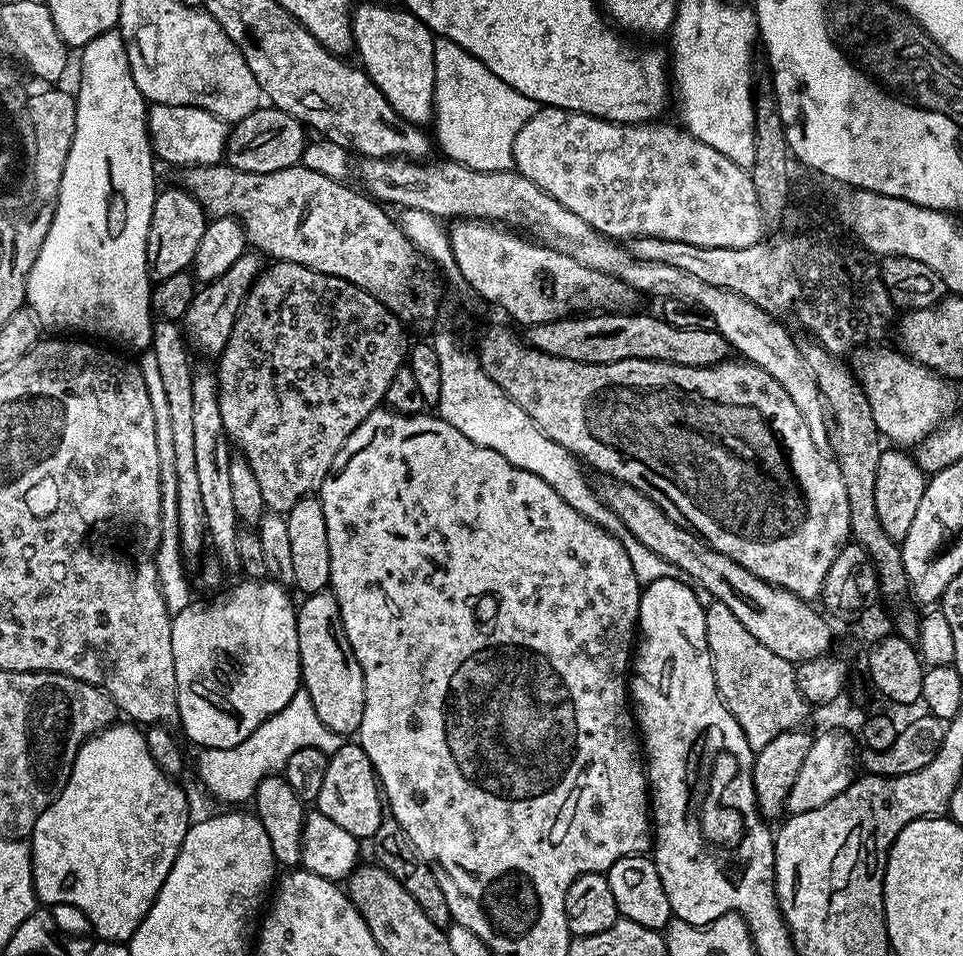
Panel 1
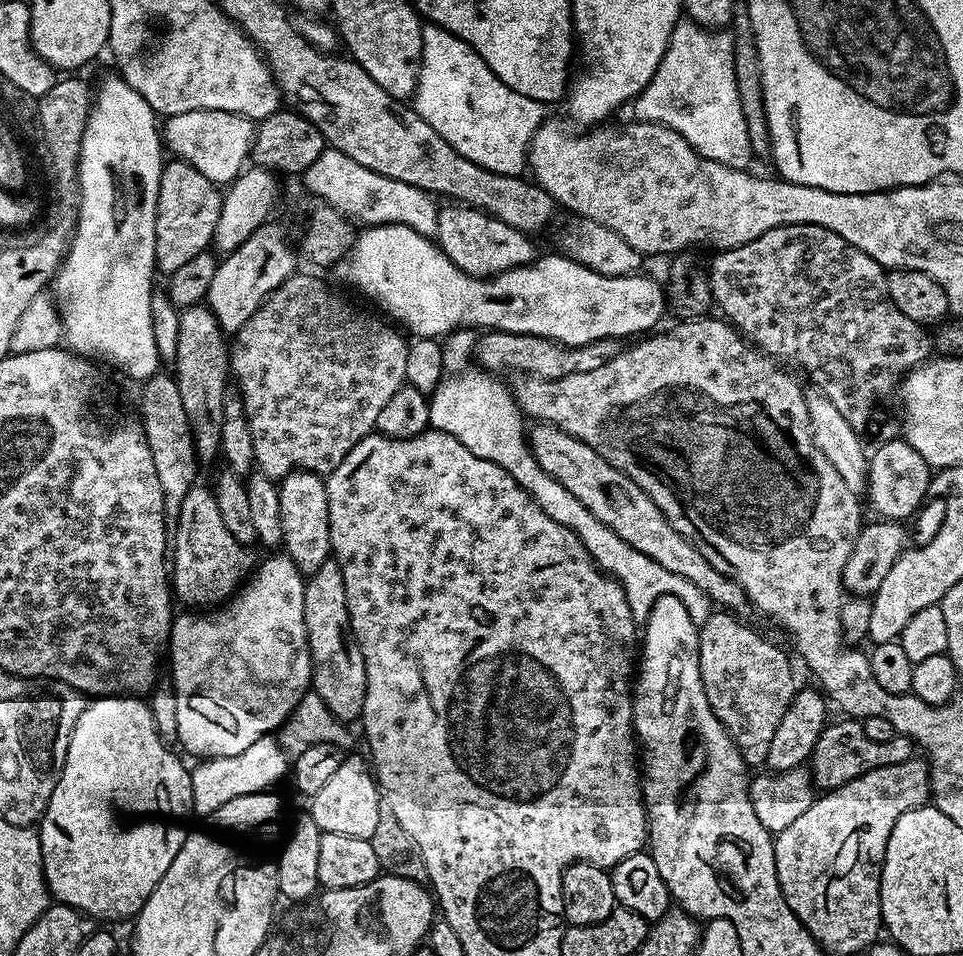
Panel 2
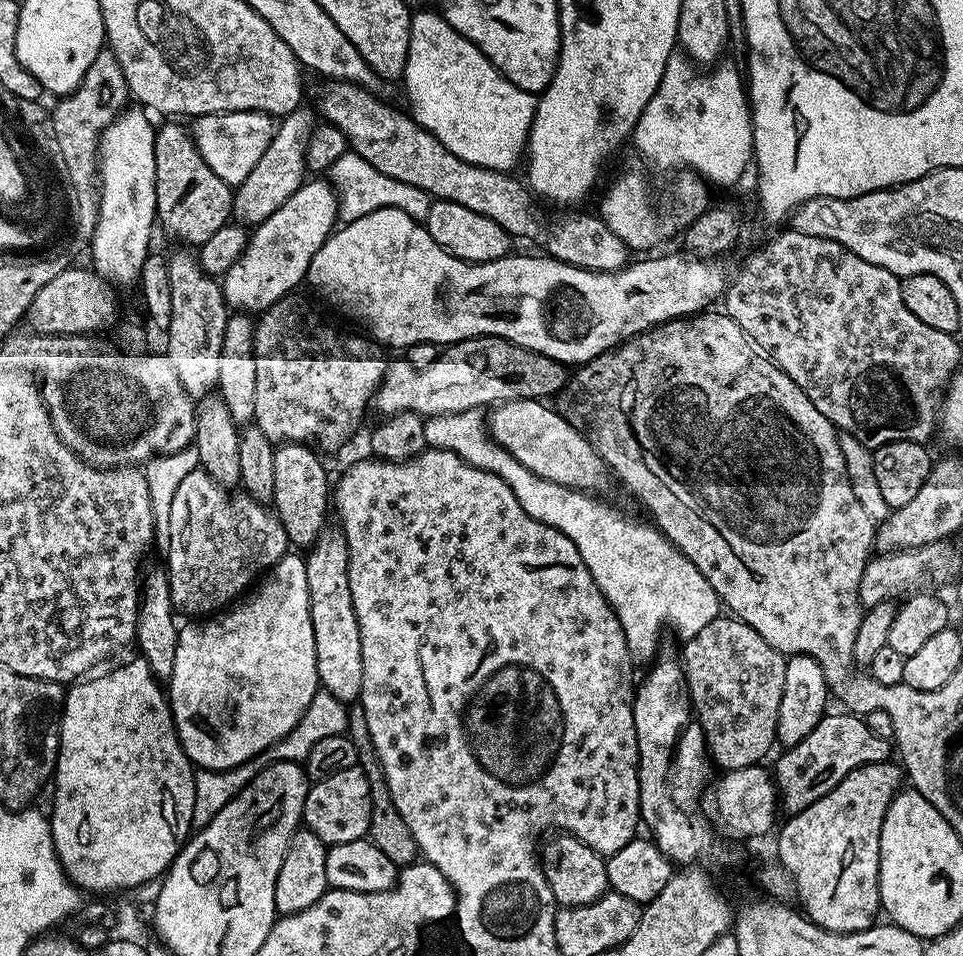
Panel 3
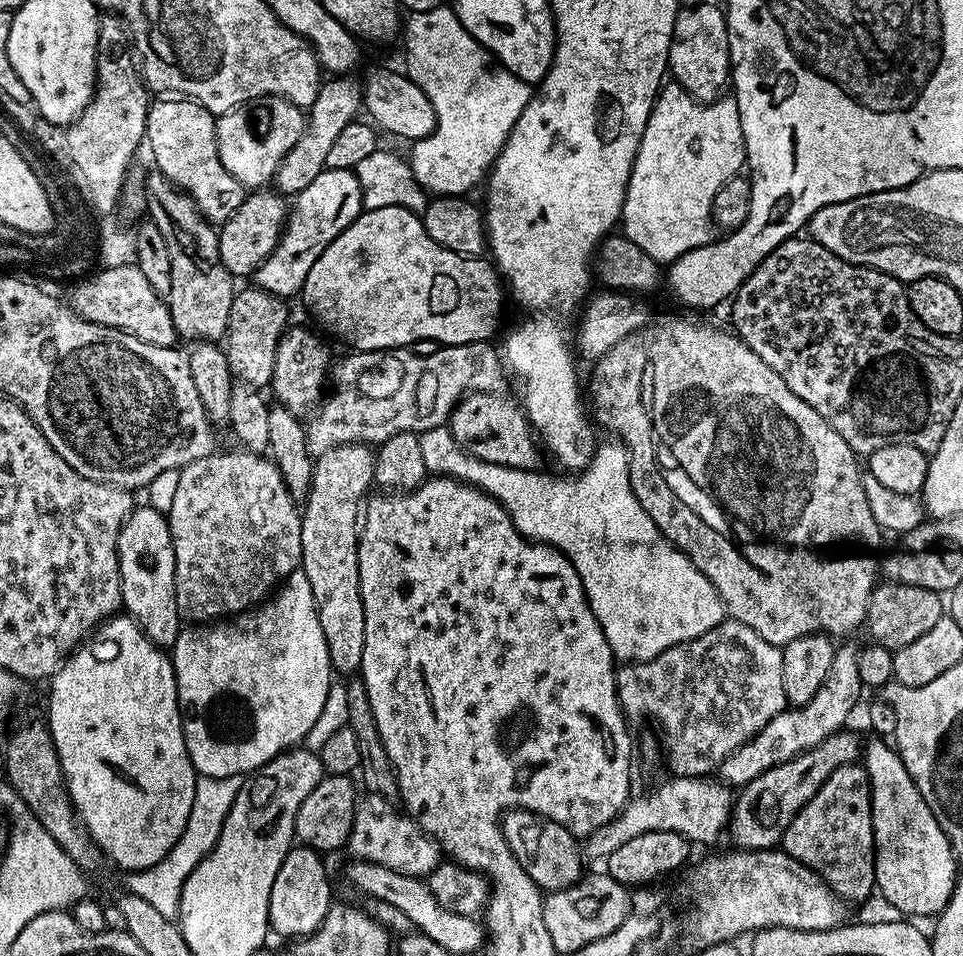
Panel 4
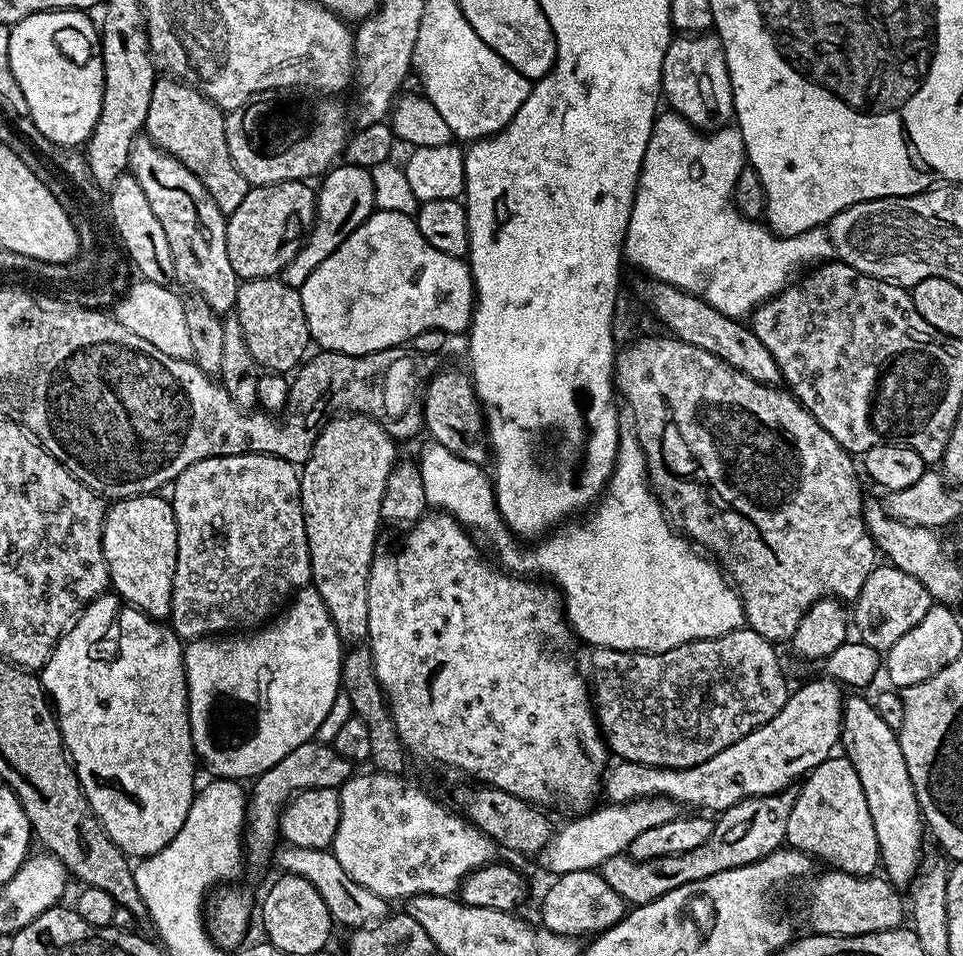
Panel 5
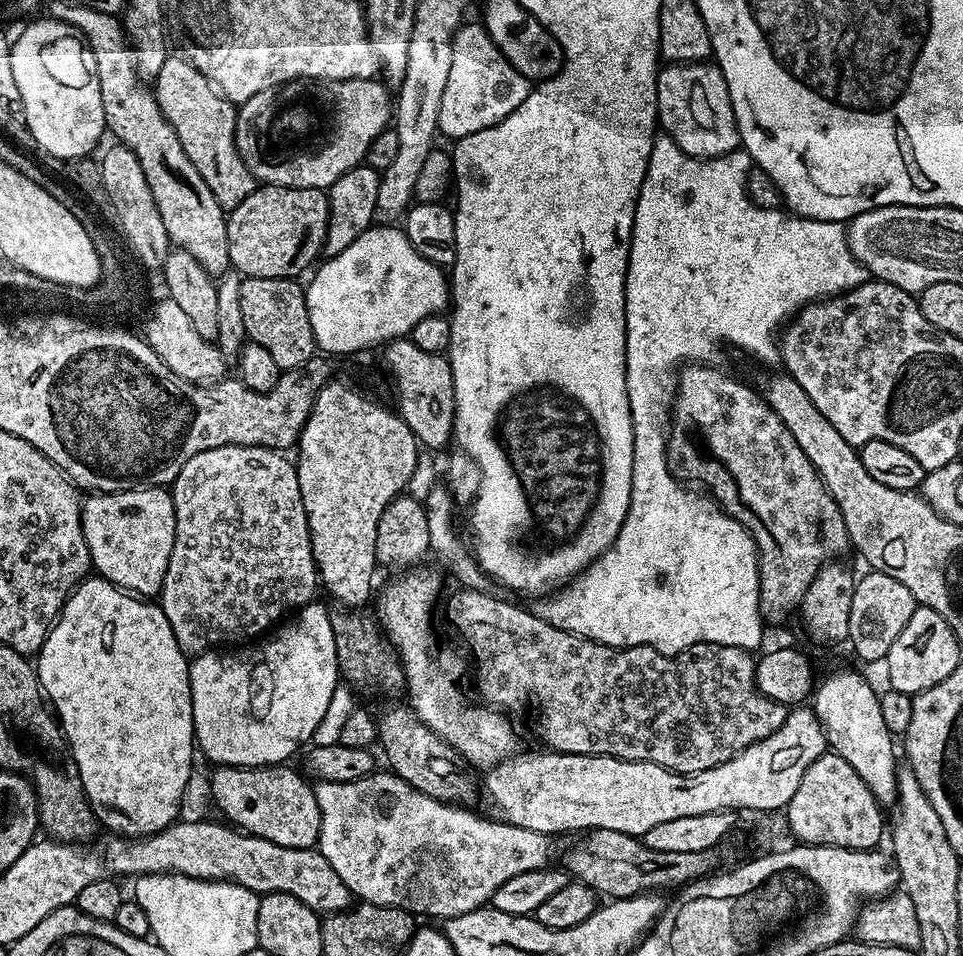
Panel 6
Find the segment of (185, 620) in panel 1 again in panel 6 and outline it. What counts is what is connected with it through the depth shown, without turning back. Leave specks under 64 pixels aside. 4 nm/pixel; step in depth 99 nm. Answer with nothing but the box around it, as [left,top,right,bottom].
[189,604,338,768]

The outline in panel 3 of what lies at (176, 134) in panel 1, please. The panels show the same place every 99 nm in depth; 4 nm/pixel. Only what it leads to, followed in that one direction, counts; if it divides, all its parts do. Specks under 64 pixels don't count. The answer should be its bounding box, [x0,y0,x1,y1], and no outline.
[190,112,274,186]

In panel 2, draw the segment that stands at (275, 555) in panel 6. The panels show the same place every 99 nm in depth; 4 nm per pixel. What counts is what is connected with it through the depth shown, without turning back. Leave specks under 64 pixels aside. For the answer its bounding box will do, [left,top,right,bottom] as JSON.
[170,486,253,610]

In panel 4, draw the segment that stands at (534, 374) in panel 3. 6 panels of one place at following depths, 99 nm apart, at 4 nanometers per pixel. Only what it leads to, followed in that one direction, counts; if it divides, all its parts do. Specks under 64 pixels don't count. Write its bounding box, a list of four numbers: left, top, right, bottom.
[304,340,506,458]

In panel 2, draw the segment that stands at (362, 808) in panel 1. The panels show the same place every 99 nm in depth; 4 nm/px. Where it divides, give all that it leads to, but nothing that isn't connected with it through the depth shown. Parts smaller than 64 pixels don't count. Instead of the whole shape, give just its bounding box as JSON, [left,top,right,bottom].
[310,755,382,840]

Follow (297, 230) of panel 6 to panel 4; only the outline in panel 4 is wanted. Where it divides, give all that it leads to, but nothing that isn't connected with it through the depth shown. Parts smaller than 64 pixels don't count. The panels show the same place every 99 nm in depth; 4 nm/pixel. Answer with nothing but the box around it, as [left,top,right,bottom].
[218,190,290,278]

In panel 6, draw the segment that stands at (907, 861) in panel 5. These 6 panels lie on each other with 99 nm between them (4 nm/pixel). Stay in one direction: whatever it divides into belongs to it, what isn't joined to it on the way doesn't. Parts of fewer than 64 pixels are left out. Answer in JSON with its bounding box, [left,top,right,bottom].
[814,672,898,806]

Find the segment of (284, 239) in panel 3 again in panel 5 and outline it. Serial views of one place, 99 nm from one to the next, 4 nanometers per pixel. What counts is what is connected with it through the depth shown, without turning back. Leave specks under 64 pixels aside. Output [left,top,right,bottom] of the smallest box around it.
[282,162,374,289]

